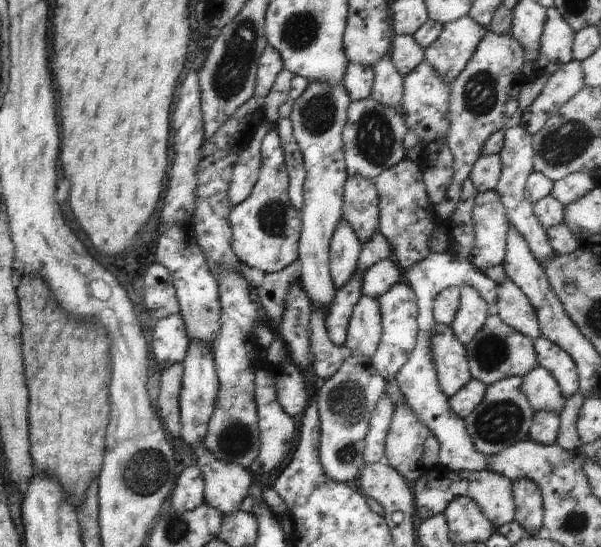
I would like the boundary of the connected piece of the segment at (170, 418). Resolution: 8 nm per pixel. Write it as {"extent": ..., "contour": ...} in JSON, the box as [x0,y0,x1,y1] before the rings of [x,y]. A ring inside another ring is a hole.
{"extent":[157,363,184,438],"contour":[[[182,363],[168,366],[161,373],[161,387],[159,387],[159,401],[157,410],[167,430],[173,438],[180,438],[181,421],[179,412],[179,399],[181,392],[182,374],[184,368]]]}

